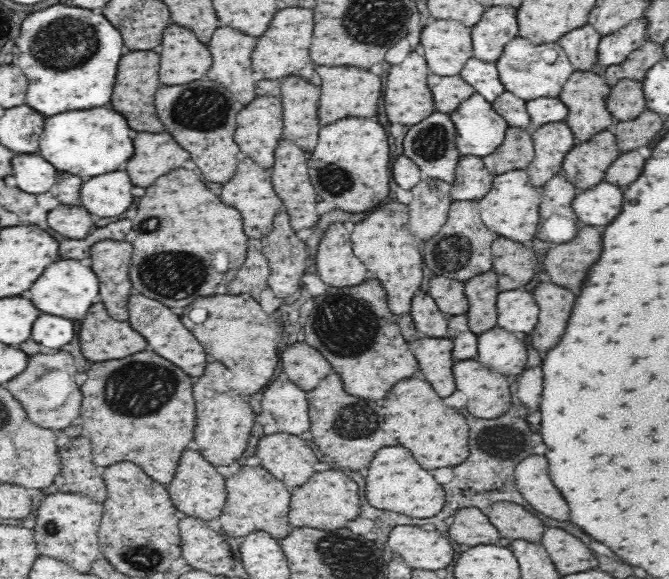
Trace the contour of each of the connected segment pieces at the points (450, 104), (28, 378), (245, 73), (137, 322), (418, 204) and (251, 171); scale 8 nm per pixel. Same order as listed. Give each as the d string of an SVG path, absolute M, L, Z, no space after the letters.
M428 76L428 86L434 94L436 111L451 113L460 104L475 93L475 88L470 86L461 76Z
M56 352L56 354L36 353L28 356L28 368L12 378L4 388L8 388L24 406L28 412L28 418L34 424L40 424L42 428L66 428L80 416L80 404L82 404L82 392L76 384L76 364L74 358L68 352Z
M216 28L212 40L208 42L208 50L212 52L212 68L208 76L222 86L236 84L236 90L230 90L240 104L248 104L254 100L254 80L252 80L252 48L256 48L256 36L244 36L244 32L236 32L236 28Z
M142 294L130 296L128 312L130 312L132 328L136 328L136 332L140 332L148 340L148 344L152 346L152 350L156 354L160 354L162 358L174 362L176 366L180 366L190 376L202 376L204 374L208 356L206 356L202 344L182 326L180 316L176 316L176 312L172 312L164 304L160 304L156 300L150 300L150 298L142 296Z
M422 174L420 182L412 190L410 202L410 230L418 238L430 238L446 223L451 205L453 183L430 179Z
M250 158L240 160L238 172L234 174L234 178L228 184L224 184L220 198L224 200L224 204L232 204L234 208L240 210L240 214L244 218L244 232L250 238L262 239L268 236L268 233L272 230L275 216L280 212L285 212L282 200L272 190L270 170L260 168Z

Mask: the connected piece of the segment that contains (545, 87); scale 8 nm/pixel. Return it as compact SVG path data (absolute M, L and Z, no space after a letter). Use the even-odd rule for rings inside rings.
M514 38L506 44L500 60L495 62L500 82L506 91L521 99L534 100L540 97L556 98L570 74L574 72L566 52L558 44L532 44L524 38Z

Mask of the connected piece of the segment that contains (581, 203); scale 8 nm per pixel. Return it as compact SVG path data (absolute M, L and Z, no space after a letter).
M600 182L596 188L578 194L572 206L580 222L590 226L608 226L622 210L622 192L614 184Z

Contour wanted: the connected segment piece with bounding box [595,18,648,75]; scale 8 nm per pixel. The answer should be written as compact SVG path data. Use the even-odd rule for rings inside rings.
M646 18L632 20L630 24L619 28L612 34L601 36L596 52L596 72L604 75L605 70L612 65L620 64L628 58L632 50L640 48L646 41Z

